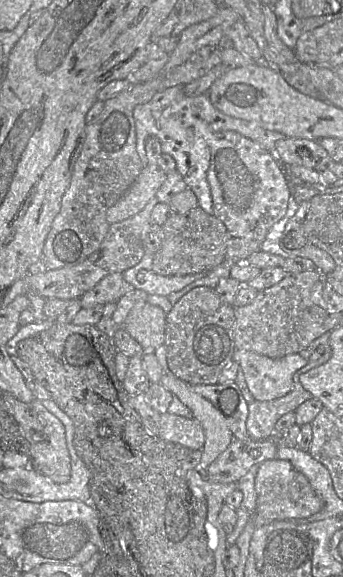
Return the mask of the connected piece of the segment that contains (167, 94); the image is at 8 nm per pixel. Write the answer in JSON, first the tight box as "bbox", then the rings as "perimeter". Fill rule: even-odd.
{"bbox":[133,85,285,215],"perimeter":[[[181,85],[160,90],[149,102],[136,105],[133,117],[136,150],[143,166],[148,165],[145,141],[148,137],[156,137],[161,143],[162,153],[171,155],[176,161],[176,170],[195,193],[198,205],[211,215],[213,215],[213,202],[207,171],[210,165],[210,139],[213,135],[218,132],[235,131],[257,142],[267,151],[274,149],[275,143],[285,138],[282,133],[265,129],[255,122],[235,118],[217,110],[211,103],[208,92],[196,97],[186,96]]]}

